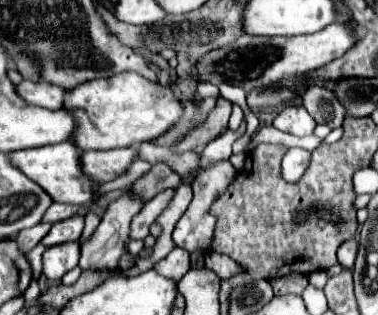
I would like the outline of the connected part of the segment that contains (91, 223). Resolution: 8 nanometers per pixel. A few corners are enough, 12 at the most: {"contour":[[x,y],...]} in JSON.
{"contour":[[93,212],[85,216],[85,228],[81,242],[91,238],[91,234],[99,224],[99,216]]}

